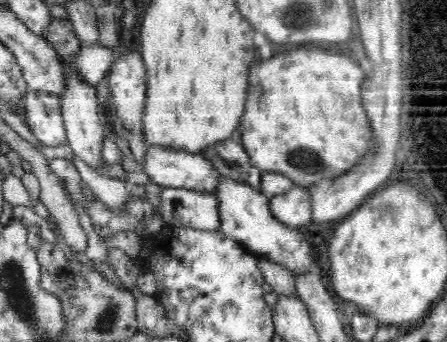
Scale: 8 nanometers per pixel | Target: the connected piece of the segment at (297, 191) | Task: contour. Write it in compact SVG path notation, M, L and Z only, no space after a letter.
M292 186L285 194L269 199L268 210L278 224L292 230L310 223L310 204L306 188Z

